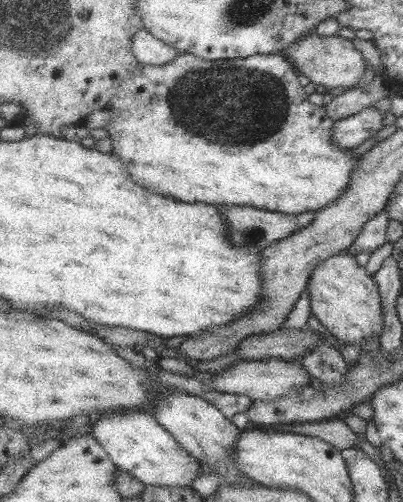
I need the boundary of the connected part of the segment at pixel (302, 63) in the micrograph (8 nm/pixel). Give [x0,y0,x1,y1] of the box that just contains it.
[283,31,366,90]

